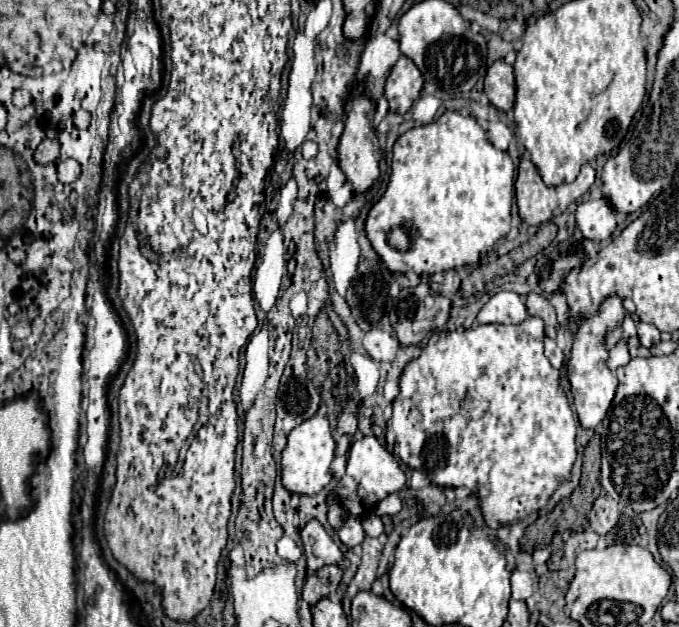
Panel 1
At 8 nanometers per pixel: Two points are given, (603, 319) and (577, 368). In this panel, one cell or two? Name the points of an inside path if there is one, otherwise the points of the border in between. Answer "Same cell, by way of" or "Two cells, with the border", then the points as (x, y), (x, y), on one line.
Same cell, by way of (584, 365)

